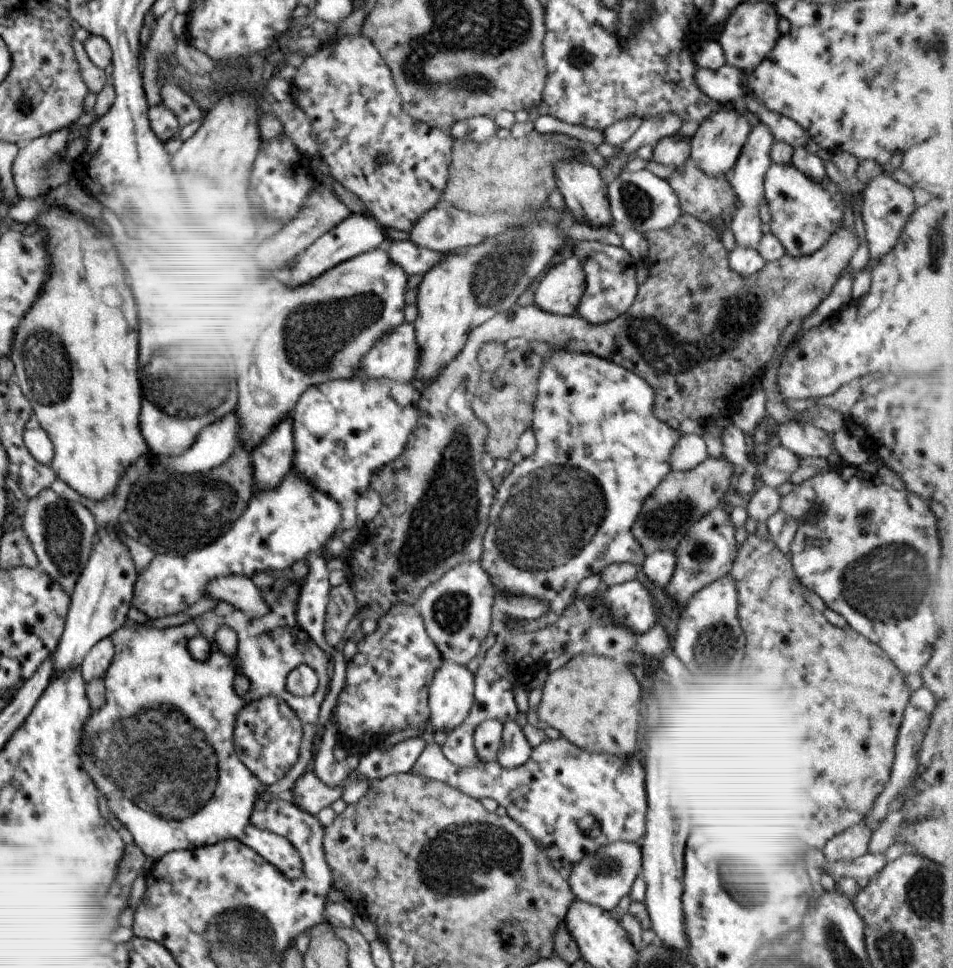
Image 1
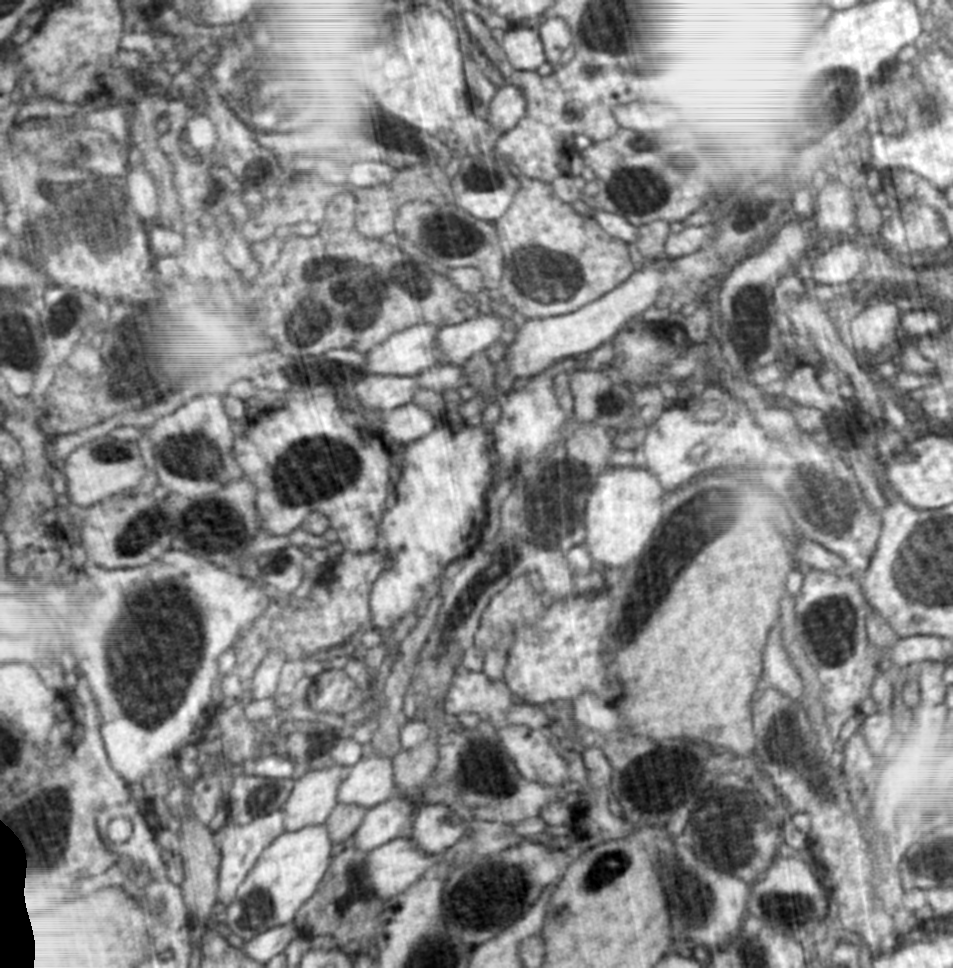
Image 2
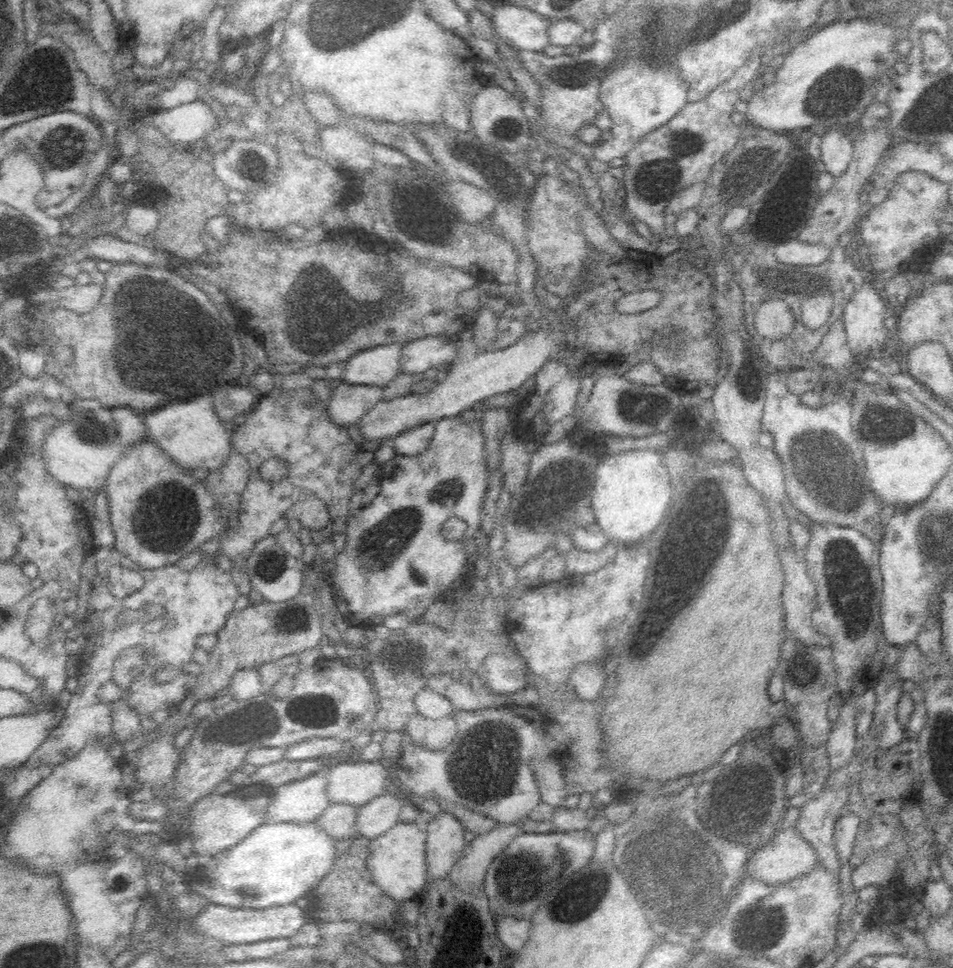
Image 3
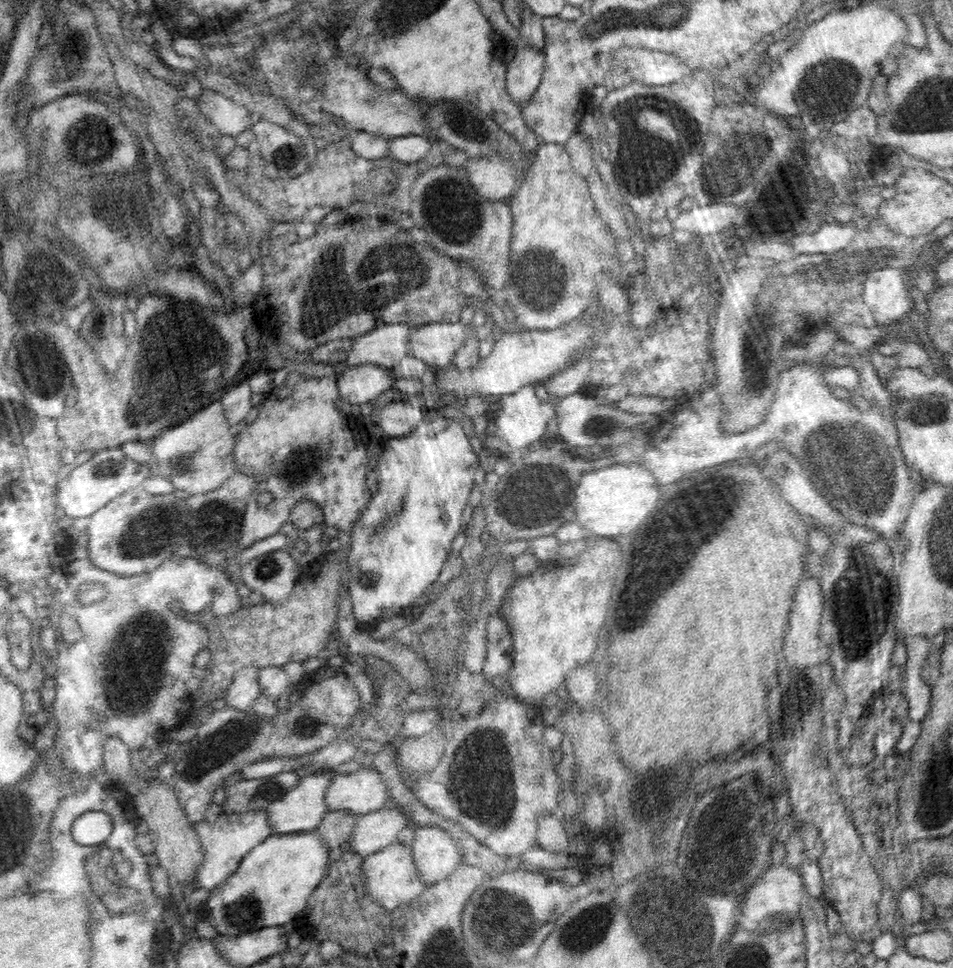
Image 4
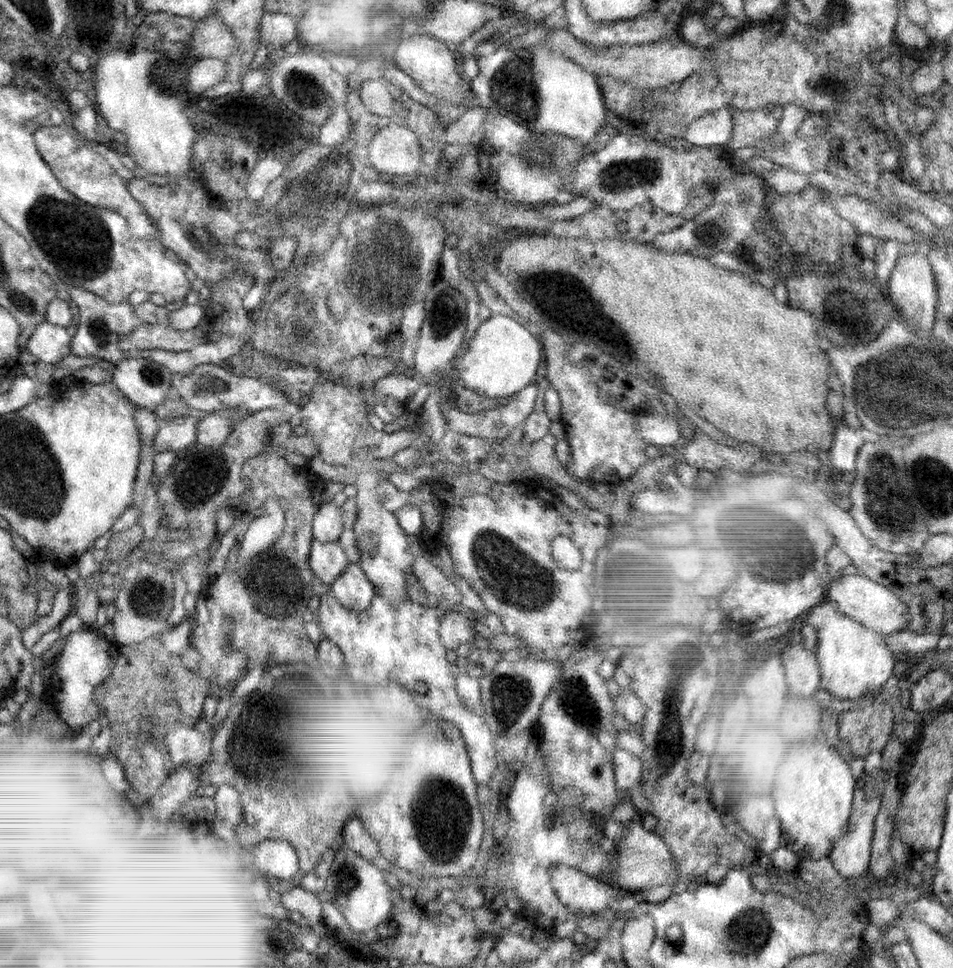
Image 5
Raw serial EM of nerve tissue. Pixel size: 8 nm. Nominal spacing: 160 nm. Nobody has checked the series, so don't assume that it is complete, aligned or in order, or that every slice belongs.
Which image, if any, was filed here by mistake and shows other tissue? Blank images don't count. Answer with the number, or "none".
1

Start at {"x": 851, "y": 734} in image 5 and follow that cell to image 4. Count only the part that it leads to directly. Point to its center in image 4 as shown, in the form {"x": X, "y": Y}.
{"x": 341, "y": 910}

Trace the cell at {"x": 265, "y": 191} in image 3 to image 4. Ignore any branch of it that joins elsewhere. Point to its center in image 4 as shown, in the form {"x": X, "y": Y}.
{"x": 337, "y": 179}

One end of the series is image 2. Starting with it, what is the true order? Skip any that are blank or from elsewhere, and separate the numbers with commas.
2, 4, 3, 5

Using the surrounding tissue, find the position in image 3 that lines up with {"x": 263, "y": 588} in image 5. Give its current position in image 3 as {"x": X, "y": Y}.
{"x": 310, "y": 302}

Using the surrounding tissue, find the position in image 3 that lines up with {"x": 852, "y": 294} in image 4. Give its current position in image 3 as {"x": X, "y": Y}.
{"x": 832, "y": 307}

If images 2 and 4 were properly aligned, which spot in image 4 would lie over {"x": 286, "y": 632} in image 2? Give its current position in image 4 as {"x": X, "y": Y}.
{"x": 270, "y": 635}

